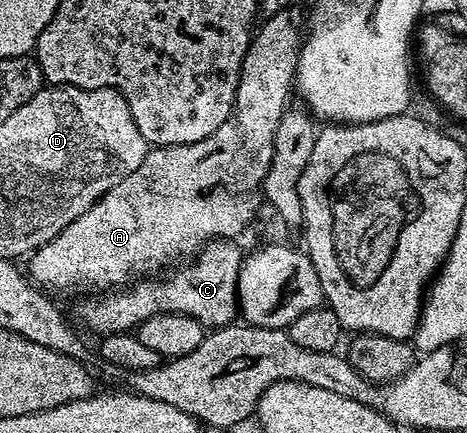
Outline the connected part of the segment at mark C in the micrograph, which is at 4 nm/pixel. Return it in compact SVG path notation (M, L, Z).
M233 239L211 241L188 263L165 275L170 277L138 279L120 291L90 296L90 301L85 305L85 321L89 324L90 331L97 333L96 335L127 333L151 319L151 315L160 313L178 313L193 317L206 327L234 324L239 317L237 280L243 260L243 252L241 253L237 244Z

